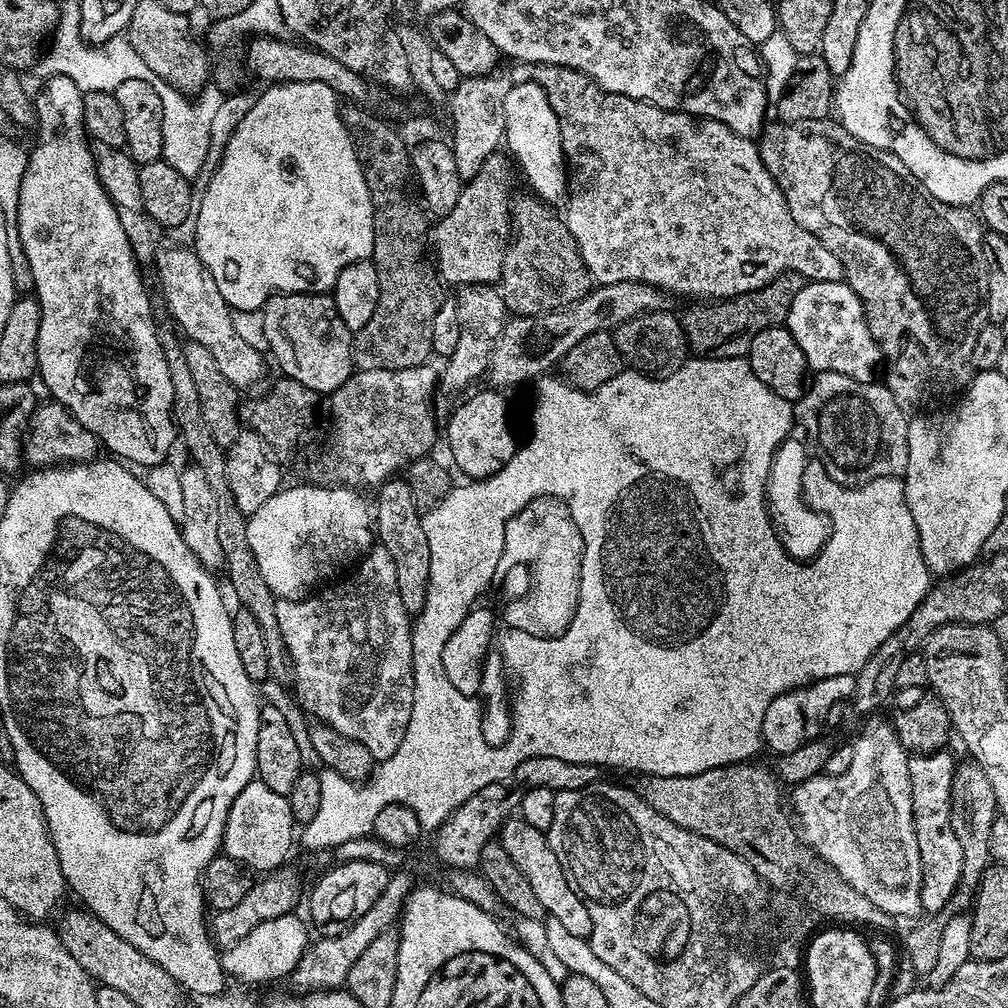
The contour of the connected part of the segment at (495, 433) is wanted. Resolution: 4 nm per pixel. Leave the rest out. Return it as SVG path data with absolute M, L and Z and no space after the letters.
M482 390L462 403L451 416L446 430L450 452L457 468L469 479L483 479L500 471L515 454L518 447L512 426L510 410L501 391Z

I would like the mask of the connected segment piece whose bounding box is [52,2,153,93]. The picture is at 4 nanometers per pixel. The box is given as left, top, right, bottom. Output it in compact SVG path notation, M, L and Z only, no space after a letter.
M63 5L60 8L60 20L56 23L54 33L56 52L52 50L52 68L60 68L60 76L73 80L81 92L106 91L115 93L124 80L138 78L139 80L152 80L152 71L138 58L138 54L130 46L126 38L107 40L105 44L93 46L85 42L80 34L80 5Z

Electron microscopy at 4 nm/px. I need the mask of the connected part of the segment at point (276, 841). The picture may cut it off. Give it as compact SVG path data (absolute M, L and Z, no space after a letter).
M258 778L245 784L241 794L231 804L224 828L223 853L245 867L258 872L279 869L296 838L296 823L287 797L277 794Z

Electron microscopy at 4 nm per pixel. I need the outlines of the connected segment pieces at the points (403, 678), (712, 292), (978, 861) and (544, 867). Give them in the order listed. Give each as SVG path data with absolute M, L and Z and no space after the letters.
M373 546L368 553L355 565L353 574L349 580L341 579L341 584L333 583L333 588L325 587L325 592L317 591L309 594L303 600L282 600L276 601L276 613L278 614L278 630L282 634L284 644L288 647L288 659L292 665L292 680L296 684L296 696L300 704L321 724L328 724L338 734L346 734L346 738L354 738L370 750L370 754L376 761L385 760L402 746L402 738L406 734L406 726L410 726L410 710L414 702L414 678L412 677L412 625L408 611L402 606L402 598L398 598L398 582L396 581L396 567L394 558L385 548Z
M534 64L530 68L530 78L535 84L542 86L542 90L546 90L546 98L550 98L550 110L554 110L554 118L558 118L558 130L562 134L562 150L567 164L568 196L571 197L567 201L568 209L562 212L562 219L568 225L589 276L597 285L642 282L669 293L677 292L680 296L700 296L696 298L711 298L719 302L758 290L776 277L789 272L802 274L809 281L821 280L824 284L844 279L842 262L838 262L835 254L826 250L823 242L814 238L810 230L802 230L794 214L790 214L786 198L782 198L782 190L778 190L770 170L766 170L762 162L755 139L738 135L724 120L705 120L699 116L688 116L685 112L668 112L645 100L605 92L586 74L566 66Z
M971 762L957 763L956 773L952 779L952 825L954 832L958 834L958 842L962 842L962 878L956 895L952 897L953 909L964 910L973 903L980 878L992 860L990 826L994 826L996 819L996 799L990 782L986 782L986 774L982 774L979 766Z
M509 818L504 821L499 830L498 841L505 848L506 853L510 854L514 866L518 866L518 870L524 875L526 882L530 882L530 890L534 890L534 898L538 898L545 913L551 919L557 920L564 929L570 930L570 934L585 938L591 937L590 910L584 903L583 896L566 878L566 874L562 870L562 862L558 862L554 850L550 850L547 835L534 830L534 826L530 826L530 822L519 818Z

